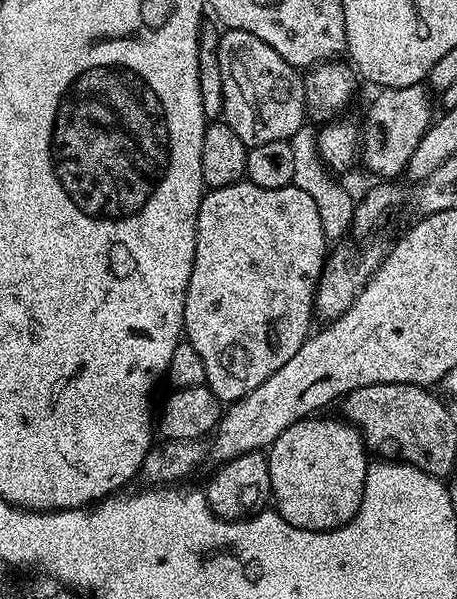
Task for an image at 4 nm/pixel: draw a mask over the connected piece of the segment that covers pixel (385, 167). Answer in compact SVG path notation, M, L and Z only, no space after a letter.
M424 83L403 86L402 88L382 88L376 93L378 96L369 104L369 109L365 112L365 125L362 123L359 128L359 160L365 163L365 168L369 172L374 172L377 178L397 178L401 172L408 169L411 162L411 154L419 146L423 134L429 129L431 121L434 119L435 104L429 101L431 92Z

